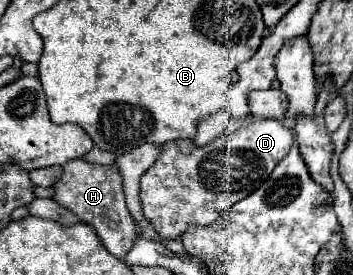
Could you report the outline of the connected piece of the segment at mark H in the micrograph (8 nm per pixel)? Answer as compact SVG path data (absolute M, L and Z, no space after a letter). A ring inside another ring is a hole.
M83 158L67 162L63 166L63 174L59 182L53 184L55 194L53 200L61 204L63 208L71 210L79 220L91 224L101 238L103 246L117 258L125 258L125 254L135 246L137 240L137 228L135 222L125 206L125 194L123 194L123 178L121 172L115 166L101 166L83 162Z

